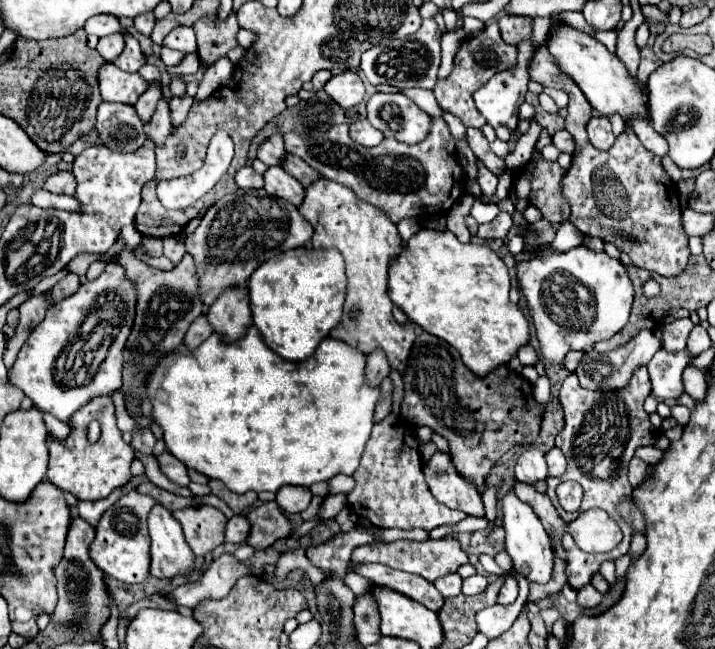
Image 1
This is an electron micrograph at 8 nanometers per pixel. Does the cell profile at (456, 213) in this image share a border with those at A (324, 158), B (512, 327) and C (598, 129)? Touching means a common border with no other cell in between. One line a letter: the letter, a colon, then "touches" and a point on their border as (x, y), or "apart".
A: touches (453, 204)
B: touches (457, 237)
C: apart

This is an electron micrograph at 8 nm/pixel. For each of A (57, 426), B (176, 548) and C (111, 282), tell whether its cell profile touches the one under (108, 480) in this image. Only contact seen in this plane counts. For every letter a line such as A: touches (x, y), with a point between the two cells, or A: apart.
A: touches (66, 437)
B: apart
C: touches (86, 403)

